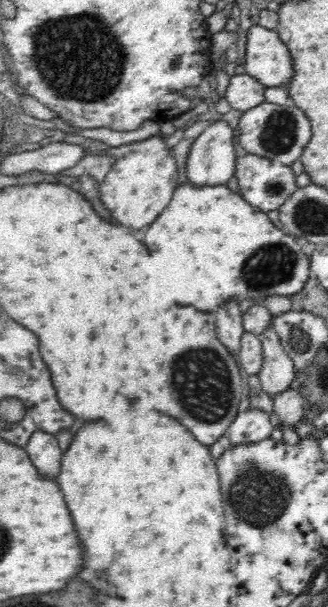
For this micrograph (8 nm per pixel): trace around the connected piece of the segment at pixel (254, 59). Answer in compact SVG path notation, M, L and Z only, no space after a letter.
M251 27L245 60L247 73L267 87L288 87L296 79L295 55L276 29Z

